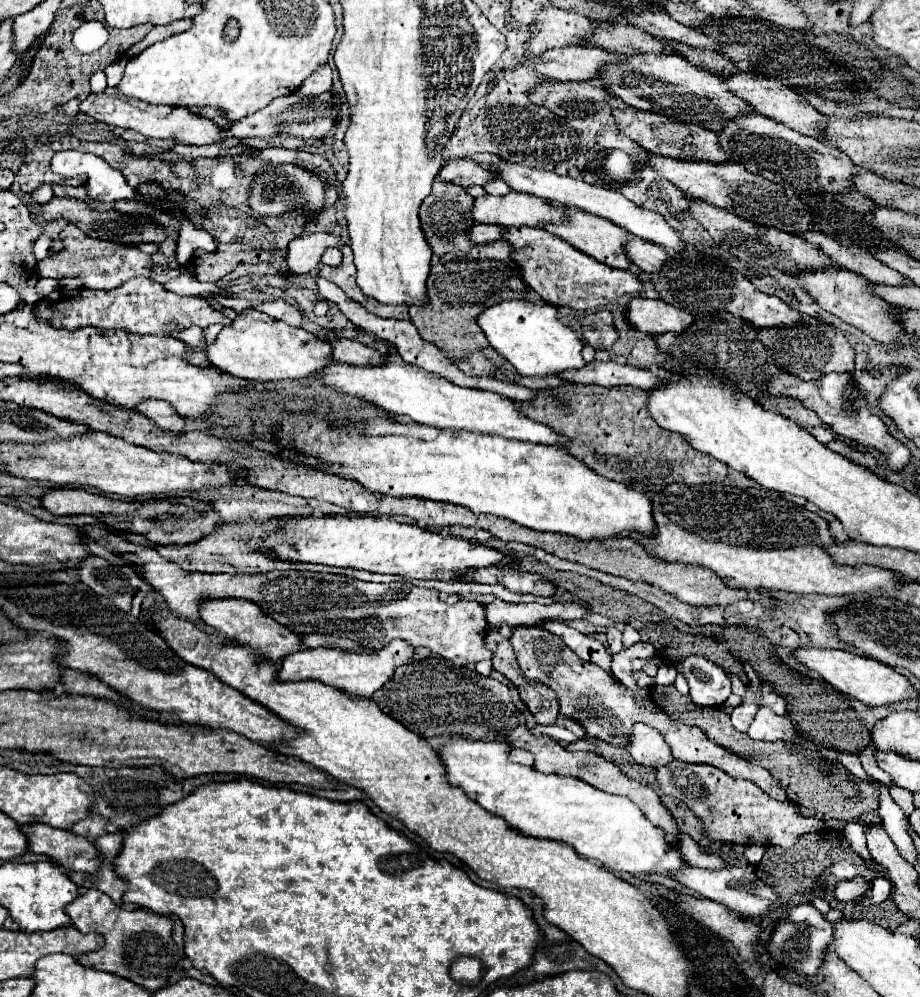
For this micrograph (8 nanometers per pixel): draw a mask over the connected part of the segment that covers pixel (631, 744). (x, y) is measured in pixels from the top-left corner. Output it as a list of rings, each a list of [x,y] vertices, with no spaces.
[[[633,724],[633,734],[627,738],[625,750],[637,764],[651,768],[665,766],[669,760],[673,760],[663,736],[647,724]]]

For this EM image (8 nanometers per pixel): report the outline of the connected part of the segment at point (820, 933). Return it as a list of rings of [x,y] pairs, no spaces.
[[[801,904],[789,910],[787,920],[791,924],[779,924],[775,928],[775,934],[771,936],[771,942],[767,946],[771,958],[791,970],[797,970],[807,976],[821,976],[819,966],[821,966],[821,952],[831,944],[833,938],[833,924],[811,904]]]

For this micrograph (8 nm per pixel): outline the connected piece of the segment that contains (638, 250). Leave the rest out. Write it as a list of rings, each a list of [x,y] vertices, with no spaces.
[[[633,238],[627,244],[627,256],[635,266],[639,266],[643,272],[649,272],[649,274],[661,270],[661,266],[665,268],[665,264],[671,260],[671,256],[661,246],[641,238]]]

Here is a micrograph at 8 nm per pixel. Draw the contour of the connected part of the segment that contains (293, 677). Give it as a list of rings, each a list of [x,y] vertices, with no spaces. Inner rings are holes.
[[[393,640],[387,648],[373,654],[357,654],[343,652],[339,648],[307,648],[287,656],[277,672],[283,682],[301,682],[301,680],[317,680],[327,686],[333,686],[345,694],[371,698],[375,690],[379,690],[395,672],[397,666],[413,662],[413,648],[403,640]]]

